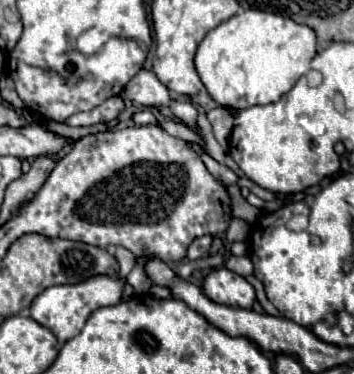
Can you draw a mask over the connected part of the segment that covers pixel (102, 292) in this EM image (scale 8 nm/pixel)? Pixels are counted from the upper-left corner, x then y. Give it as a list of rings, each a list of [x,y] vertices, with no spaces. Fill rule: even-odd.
[[[94,276],[74,286],[50,286],[42,294],[38,294],[38,298],[34,298],[34,302],[30,304],[30,316],[38,324],[52,330],[58,342],[64,344],[66,340],[74,338],[82,330],[82,326],[86,324],[88,316],[94,310],[104,306],[116,306],[120,302],[122,288],[124,288],[124,280],[110,278],[110,276]]]

